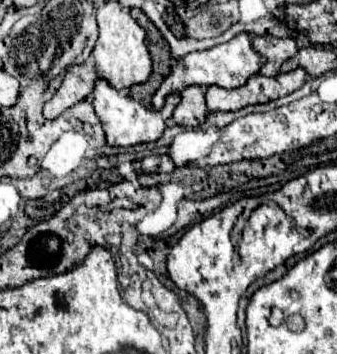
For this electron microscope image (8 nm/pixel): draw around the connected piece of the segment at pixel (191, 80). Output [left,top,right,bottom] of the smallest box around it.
[152,33,264,109]

